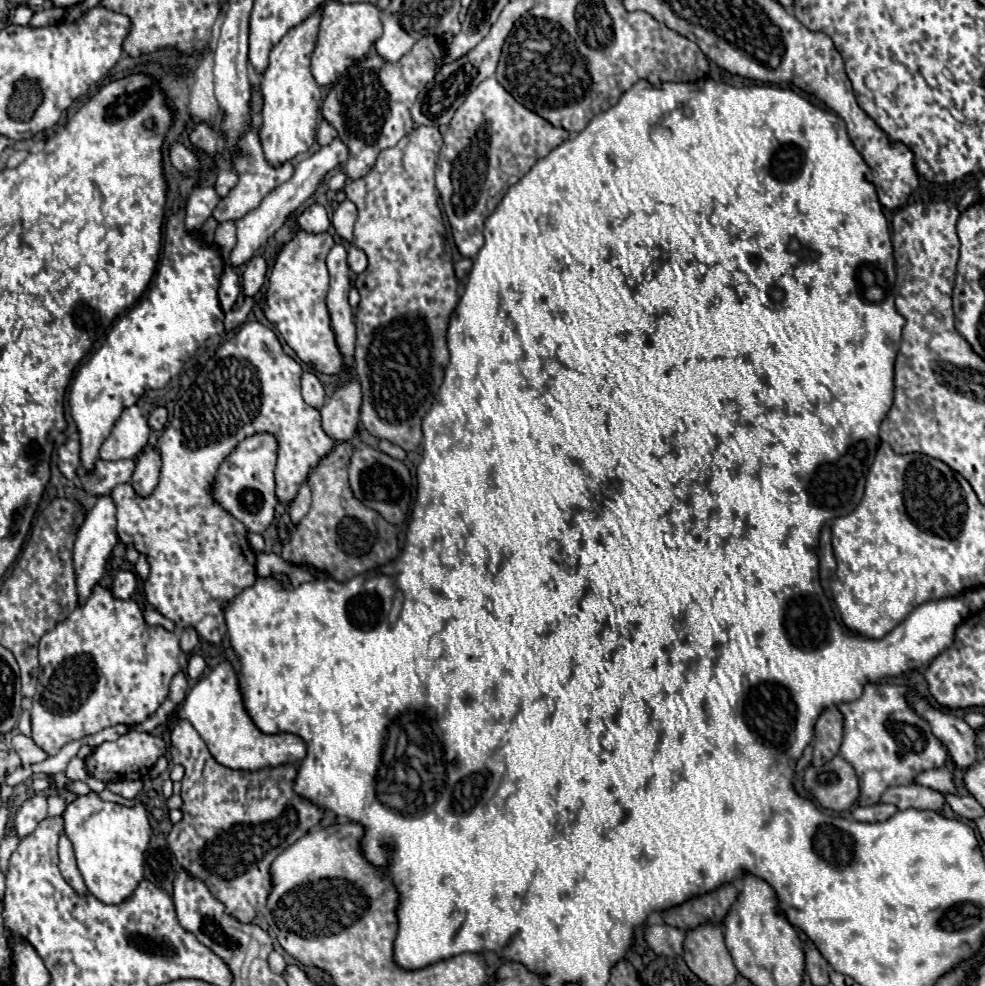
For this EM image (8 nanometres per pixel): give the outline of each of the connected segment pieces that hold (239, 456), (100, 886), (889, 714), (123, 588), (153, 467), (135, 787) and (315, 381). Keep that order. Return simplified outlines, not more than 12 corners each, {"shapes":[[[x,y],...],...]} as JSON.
{"shapes":[[[244,439],[214,497],[252,533],[274,521],[276,439]],[[90,793],[64,825],[88,891],[124,903],[144,879],[142,803]],[[906,685],[842,703],[860,805],[940,769],[946,747]],[[120,569],[112,581],[116,599],[130,599],[136,575]],[[146,447],[130,483],[148,495],[160,477],[160,451]],[[114,781],[106,787],[116,795],[134,799],[142,781]],[[302,373],[300,384],[304,401],[320,409],[324,387],[314,373]]]}

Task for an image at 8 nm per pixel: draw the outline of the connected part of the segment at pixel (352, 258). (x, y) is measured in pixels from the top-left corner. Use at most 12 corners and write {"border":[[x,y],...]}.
{"border":[[350,245],[348,265],[354,273],[366,269],[368,259],[360,247]]}

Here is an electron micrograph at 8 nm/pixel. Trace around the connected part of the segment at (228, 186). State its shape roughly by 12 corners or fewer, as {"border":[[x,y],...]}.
{"border":[[230,169],[220,171],[216,193],[228,195],[238,183],[238,175]]}

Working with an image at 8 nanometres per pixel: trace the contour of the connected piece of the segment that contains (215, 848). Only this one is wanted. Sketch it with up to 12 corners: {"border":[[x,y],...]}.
{"border":[[188,721],[178,865],[250,923],[320,821],[292,763],[232,771]]}

